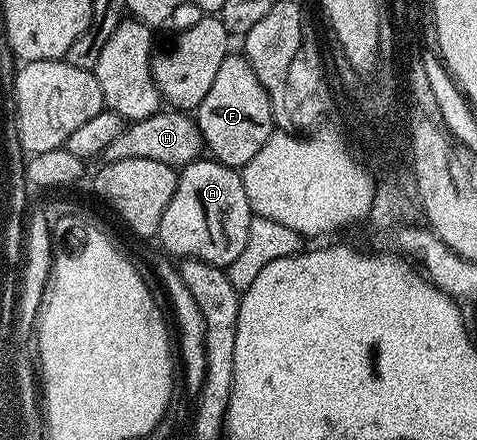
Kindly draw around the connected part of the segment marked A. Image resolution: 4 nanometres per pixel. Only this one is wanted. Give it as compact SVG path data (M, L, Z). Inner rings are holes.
M199 157L178 171L176 191L172 193L168 207L164 209L164 217L160 217L160 229L156 239L157 242L162 242L167 256L199 259L213 267L227 269L232 265L232 261L239 257L244 250L244 245L247 244L251 216L248 193L244 193L244 181L241 174L235 168L216 162L213 157Z

